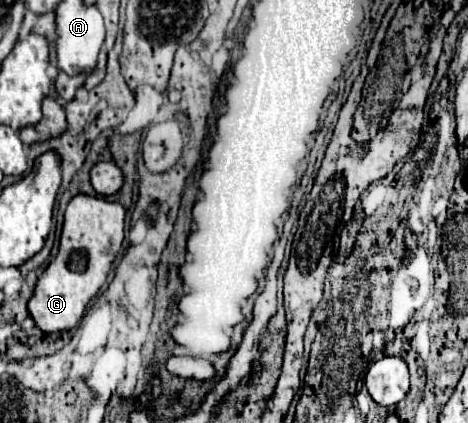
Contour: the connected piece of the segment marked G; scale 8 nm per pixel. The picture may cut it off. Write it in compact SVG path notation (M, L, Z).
M75 195L69 201L65 209L59 251L51 259L47 269L39 275L33 295L27 303L27 311L41 331L53 333L63 329L73 329L79 325L87 303L105 283L109 267L121 247L123 227L125 227L123 221L125 221L125 209L115 201L89 195Z

